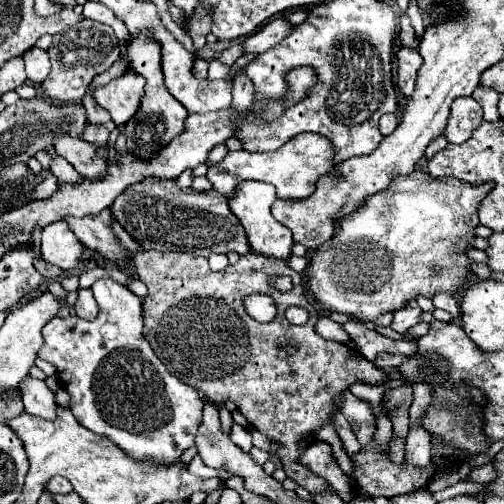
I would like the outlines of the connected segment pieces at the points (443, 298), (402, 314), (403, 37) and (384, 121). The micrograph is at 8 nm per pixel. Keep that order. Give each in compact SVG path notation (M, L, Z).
M436 293L436 295L432 297L432 303L434 303L434 307L438 307L438 309L444 309L444 311L452 313L456 319L460 317L460 309L458 309L456 299L454 299L452 295L446 295L446 293Z
M408 301L408 305L404 309L394 311L394 319L392 319L390 327L396 333L404 333L410 327L414 327L416 323L420 323L420 313L422 313L422 309L418 307L418 303L416 301Z
M404 15L400 17L398 39L400 39L400 43L406 45L406 47L414 47L414 49L418 49L418 39L414 37L414 29L412 29L412 25L410 25L410 19L404 17Z
M392 113L384 115L384 117L380 117L380 133L382 135L390 135L398 127L398 124L399 119L397 115L392 115Z

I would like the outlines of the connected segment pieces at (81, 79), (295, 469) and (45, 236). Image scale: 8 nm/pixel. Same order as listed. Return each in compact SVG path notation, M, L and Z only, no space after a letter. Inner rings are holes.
M84 19L80 21L80 25L72 25L64 29L64 33L54 35L54 41L48 47L48 55L52 61L52 71L42 83L44 97L52 99L54 105L66 105L82 101L82 97L86 95L86 87L92 83L92 79L110 69L112 63L118 59L120 47L112 27L92 19Z
M140 251L134 253L132 267L148 287L144 337L168 371L202 391L216 405L226 399L234 401L254 429L282 443L278 455L290 479L310 493L330 491L326 479L294 461L306 449L302 439L328 423L328 417L336 411L338 393L348 391L354 381L380 385L386 381L386 373L348 345L324 341L314 333L318 315L304 293L302 277L288 265L264 261L254 253L242 255L236 265L228 265L222 271L210 271L204 257L176 251ZM276 275L288 275L294 289L282 293L272 287L270 279ZM252 293L264 293L274 299L278 307L274 321L258 323L246 315L242 301ZM290 305L308 311L306 325L298 327L286 321L284 311Z
M56 221L42 231L42 257L60 269L74 269L84 255L84 245L72 233L66 221Z

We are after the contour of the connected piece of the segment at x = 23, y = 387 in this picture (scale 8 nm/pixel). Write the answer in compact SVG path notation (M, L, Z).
M26 377L20 385L18 385L20 393L22 393L22 401L24 401L24 409L30 415L38 415L42 419L54 419L56 417L56 403L54 403L54 393L46 387L44 381L34 379L34 377Z

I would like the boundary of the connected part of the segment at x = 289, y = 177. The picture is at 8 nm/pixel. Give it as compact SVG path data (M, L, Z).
M300 133L292 137L286 145L272 153L248 153L248 151L232 151L224 157L222 163L210 165L206 177L212 183L212 189L230 199L242 181L264 181L276 187L278 199L304 199L314 193L316 181L334 169L332 165L332 143L326 137L316 133Z

